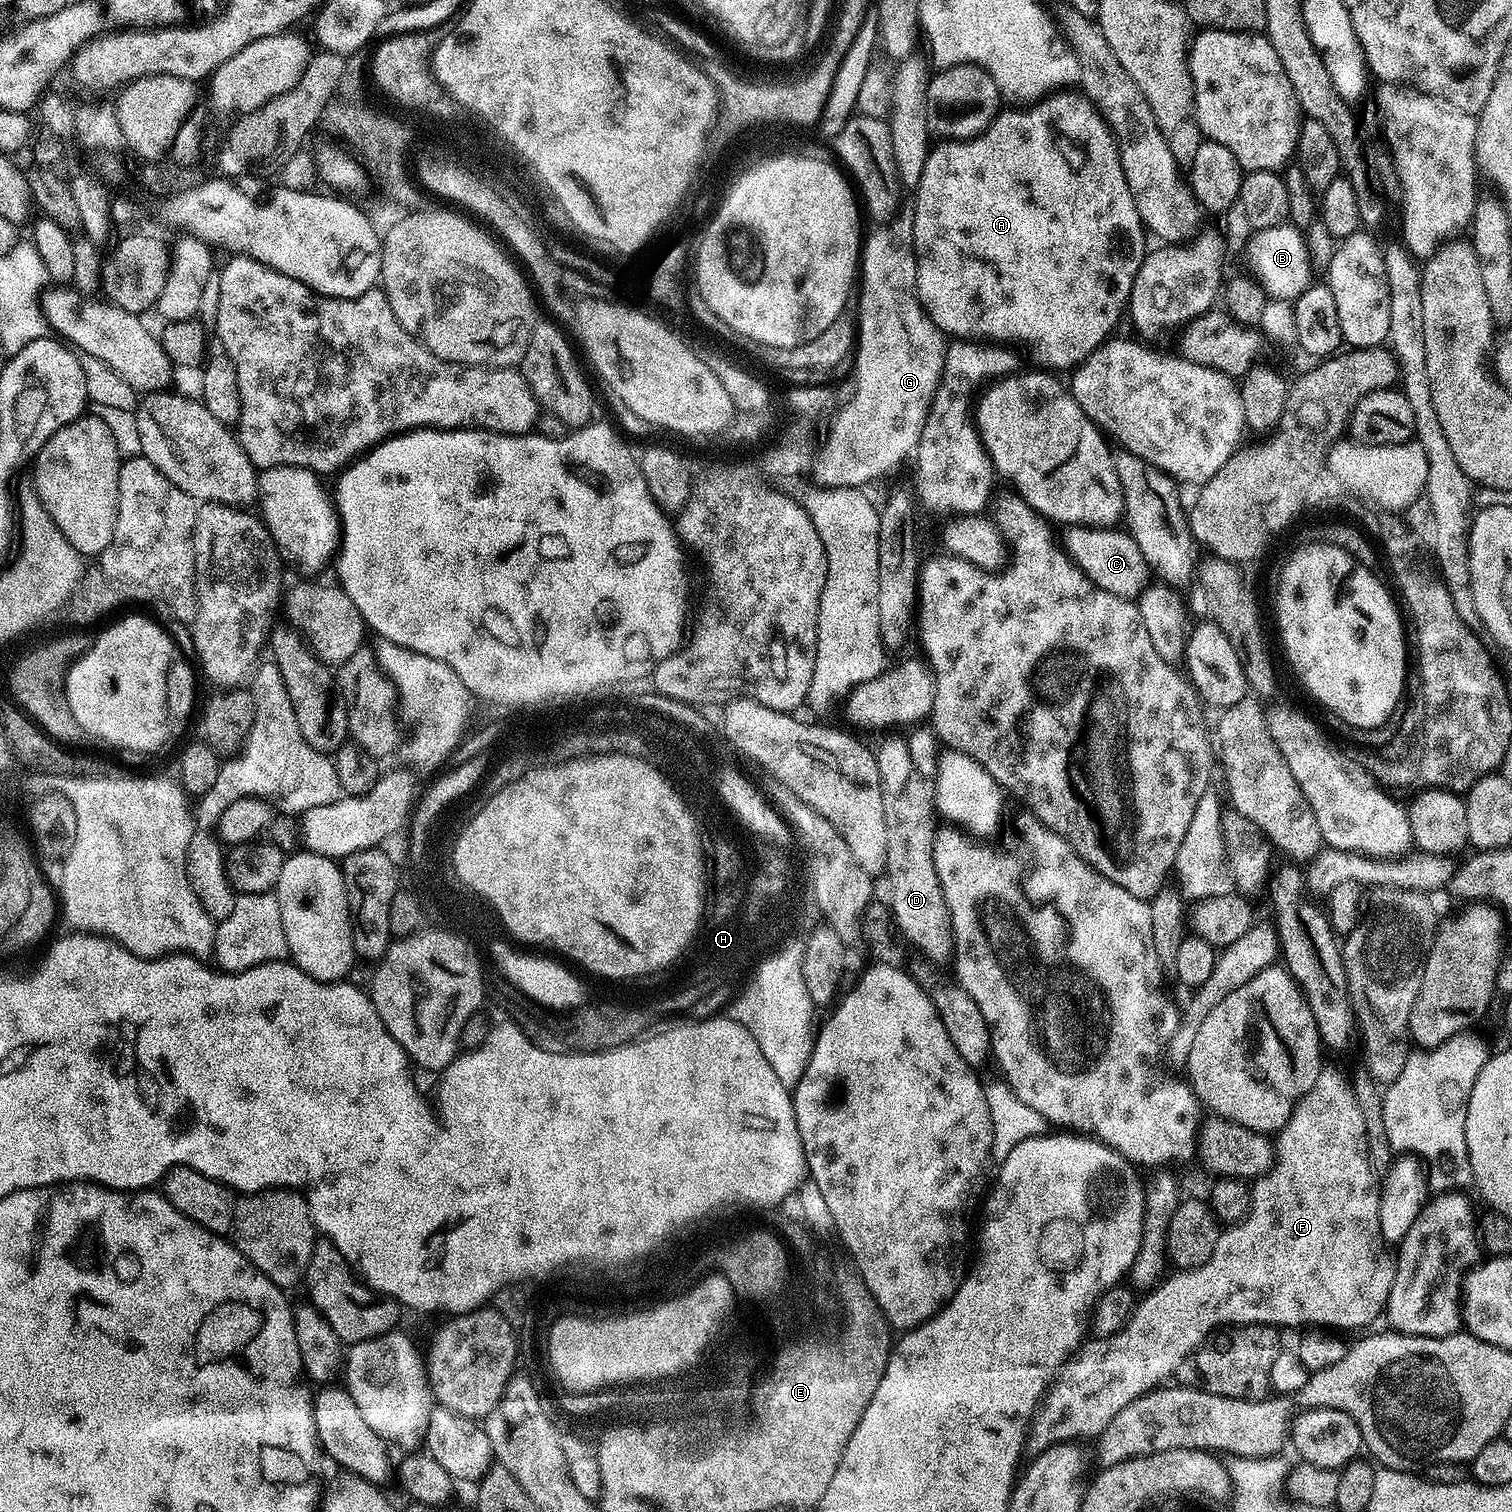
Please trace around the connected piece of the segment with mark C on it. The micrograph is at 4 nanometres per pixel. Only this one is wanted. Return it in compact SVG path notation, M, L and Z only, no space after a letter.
M1068 526L1063 529L1062 548L1099 588L1124 600L1135 601L1150 583L1150 567L1142 550L1127 531L1115 532L1112 526Z

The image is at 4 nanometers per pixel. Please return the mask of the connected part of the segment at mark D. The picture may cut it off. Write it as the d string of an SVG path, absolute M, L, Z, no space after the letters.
M888 740L885 742L884 745L881 746L881 748L878 748L878 751L876 752L876 761L878 762L878 774L880 775L880 789L882 790L882 814L886 814L886 862L884 863L884 867L886 869L886 877L888 876L888 884L890 887L892 887L892 900L890 899L890 913L894 919L895 925L898 927L899 933L901 932L914 944L917 944L918 947L921 948L923 955L925 957L928 957L931 961L934 962L941 962L940 960L948 960L951 961L954 956L954 938L952 937L952 923L950 922L950 910L946 906L946 898L942 894L942 886L938 882L938 870L934 870L934 838L936 837L936 829L938 827L938 821L935 820L935 816L938 816L938 809L936 805L936 789L933 787L931 783L928 784L926 781L923 780L922 777L919 776L918 773L916 773L916 764L914 761L912 761L912 752L910 749L908 749L908 744L904 740Z

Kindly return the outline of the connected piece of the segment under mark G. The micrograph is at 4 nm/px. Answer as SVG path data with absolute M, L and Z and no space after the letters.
M901 211L899 214L892 217L891 220L881 223L879 226L873 227L876 228L873 230L872 233L867 233L866 239L863 241L862 244L862 255L860 257L860 267L858 269L858 296L860 292L860 308L858 307L858 339L856 341L856 346L854 349L854 364L856 360L856 393L853 394L852 397L847 397L847 400L844 403L841 403L838 411L831 417L832 420L832 429L828 432L828 441L825 442L821 448L818 448L818 451L815 453L814 459L812 461L812 465L810 467L810 477L812 476L812 484L822 487L822 488L859 488L863 489L865 486L864 484L868 484L871 480L876 480L879 476L884 476L887 472L892 472L895 470L896 467L899 466L900 463L903 462L904 459L911 457L916 450L916 444L920 441L920 435L922 434L922 426L926 422L926 418L928 417L928 411L932 406L932 399L936 396L936 391L940 386L940 379L944 374L944 354L946 351L946 336L945 333L941 332L939 328L936 327L936 323L931 320L928 316L928 311L924 309L924 305L920 303L920 294L917 291L916 287L916 279L918 278L918 266L916 265L916 242L914 240L914 216L911 211L904 212Z

